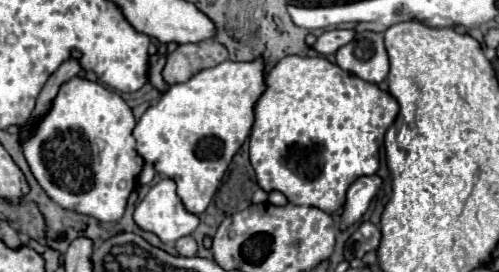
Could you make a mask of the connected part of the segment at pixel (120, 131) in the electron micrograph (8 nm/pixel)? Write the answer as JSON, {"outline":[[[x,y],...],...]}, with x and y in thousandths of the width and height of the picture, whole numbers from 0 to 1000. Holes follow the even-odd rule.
{"outline":[[[148,283],[120,320],[88,430],[56,467],[60,496],[44,511],[48,577],[104,739],[196,813],[236,813],[289,614],[265,504],[269,460],[265,401],[236,342],[168,283]],[[188,511],[204,511],[212,540],[196,548]]]}

